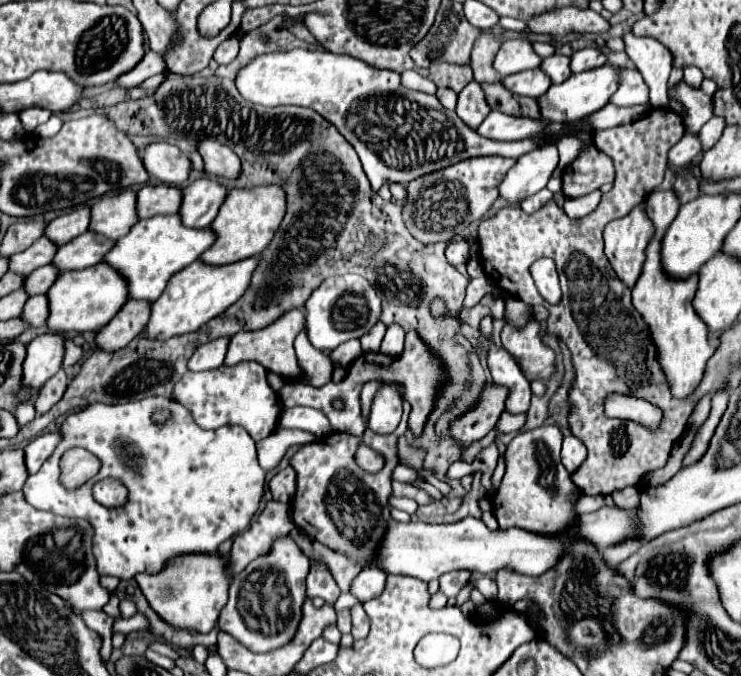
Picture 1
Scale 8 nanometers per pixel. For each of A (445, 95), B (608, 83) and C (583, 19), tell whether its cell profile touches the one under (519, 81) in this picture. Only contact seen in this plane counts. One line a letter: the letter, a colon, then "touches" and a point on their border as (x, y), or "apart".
A: apart
B: touches (545, 91)
C: apart

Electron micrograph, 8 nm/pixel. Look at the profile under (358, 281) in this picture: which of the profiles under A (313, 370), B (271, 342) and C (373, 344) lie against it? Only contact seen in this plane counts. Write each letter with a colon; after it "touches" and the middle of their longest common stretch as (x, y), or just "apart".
A: touches (312, 344)
B: touches (304, 317)
C: touches (370, 329)

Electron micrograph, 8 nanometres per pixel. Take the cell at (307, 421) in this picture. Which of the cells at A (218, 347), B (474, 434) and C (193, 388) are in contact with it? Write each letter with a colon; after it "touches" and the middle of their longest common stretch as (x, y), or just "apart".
A: apart
B: apart
C: touches (278, 418)

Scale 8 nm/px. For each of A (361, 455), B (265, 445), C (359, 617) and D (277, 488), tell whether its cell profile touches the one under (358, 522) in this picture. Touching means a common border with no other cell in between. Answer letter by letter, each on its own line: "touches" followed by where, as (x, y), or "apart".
A: touches (364, 469)
B: touches (308, 443)
C: apart
D: touches (295, 482)

